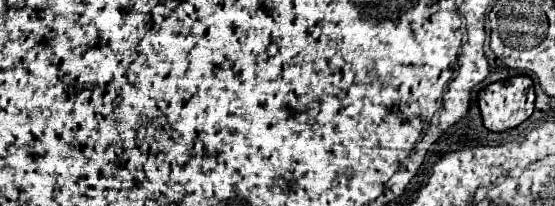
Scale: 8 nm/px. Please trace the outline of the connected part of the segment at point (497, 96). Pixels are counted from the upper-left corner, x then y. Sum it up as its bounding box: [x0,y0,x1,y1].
[478,74,534,132]

